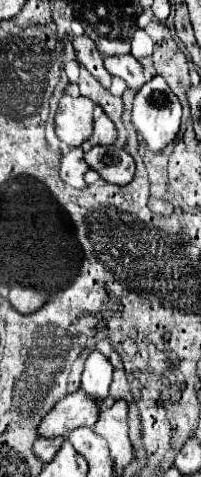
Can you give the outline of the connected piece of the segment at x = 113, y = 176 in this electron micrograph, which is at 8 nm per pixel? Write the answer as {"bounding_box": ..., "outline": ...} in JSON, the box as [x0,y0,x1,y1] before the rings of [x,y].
{"bounding_box":[85,144,135,186],"outline":[[[115,144],[111,146],[93,146],[89,152],[85,152],[87,166],[95,170],[105,182],[125,186],[133,180],[135,174],[135,162],[133,158]]]}

